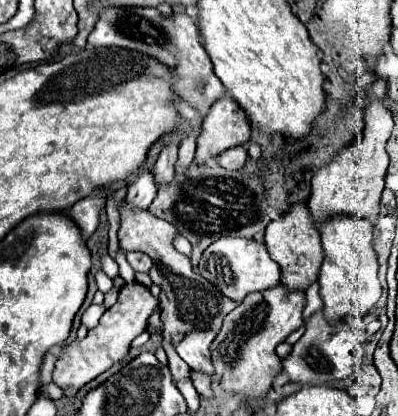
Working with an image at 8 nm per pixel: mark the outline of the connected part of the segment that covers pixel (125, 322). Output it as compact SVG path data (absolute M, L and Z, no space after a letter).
M133 281L133 283L127 283L125 287L121 287L117 303L103 313L99 325L89 329L89 333L83 341L75 341L73 345L67 345L63 349L63 355L55 363L53 383L59 385L67 393L67 397L71 397L87 381L95 379L97 375L101 375L103 371L107 371L109 367L113 367L117 361L121 361L127 355L131 341L147 329L149 317L157 309L159 309L159 299L153 297L151 291L147 287L143 287L141 283Z

